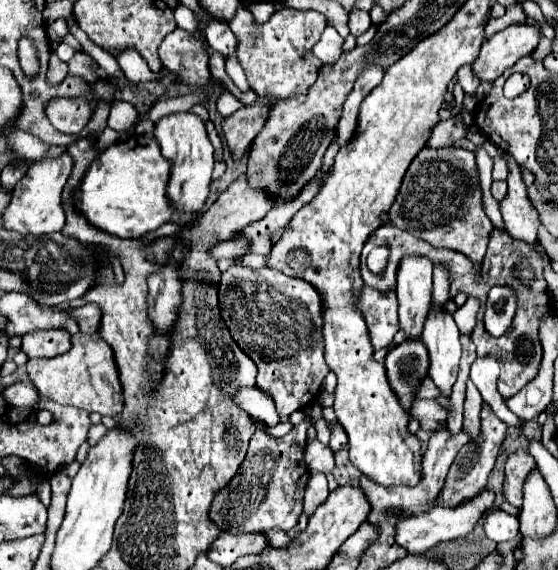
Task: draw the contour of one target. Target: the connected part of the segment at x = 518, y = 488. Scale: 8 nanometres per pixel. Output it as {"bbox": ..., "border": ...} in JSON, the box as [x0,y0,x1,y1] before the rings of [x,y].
{"bbox":[504,452,536,508],"border":[[[514,452],[506,462],[506,478],[504,478],[504,498],[520,508],[522,506],[522,484],[526,482],[526,476],[530,476],[530,470],[536,468],[534,458],[526,452]]]}

